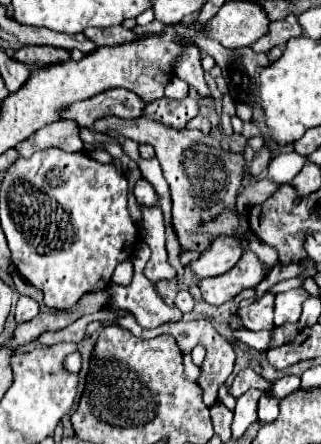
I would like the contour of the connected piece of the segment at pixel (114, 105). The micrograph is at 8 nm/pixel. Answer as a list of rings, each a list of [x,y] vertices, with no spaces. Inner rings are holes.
[[[107,89],[105,93],[97,93],[89,99],[77,101],[69,105],[69,109],[61,111],[61,119],[77,121],[81,127],[91,127],[97,119],[115,115],[121,119],[135,119],[143,115],[145,103],[141,97],[127,89]]]

